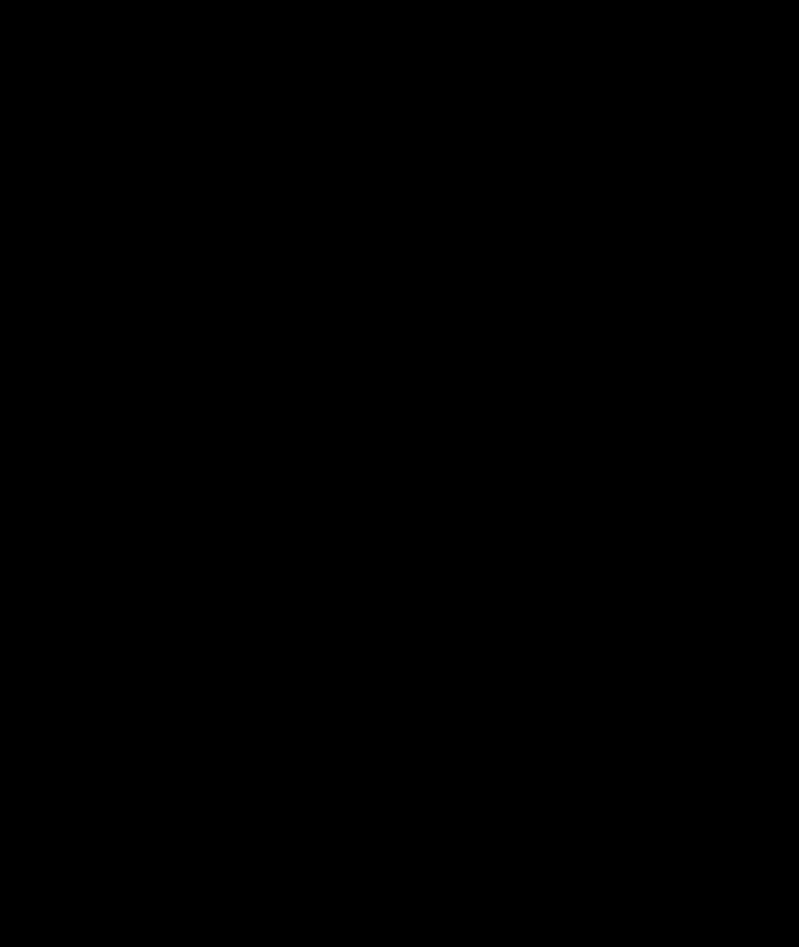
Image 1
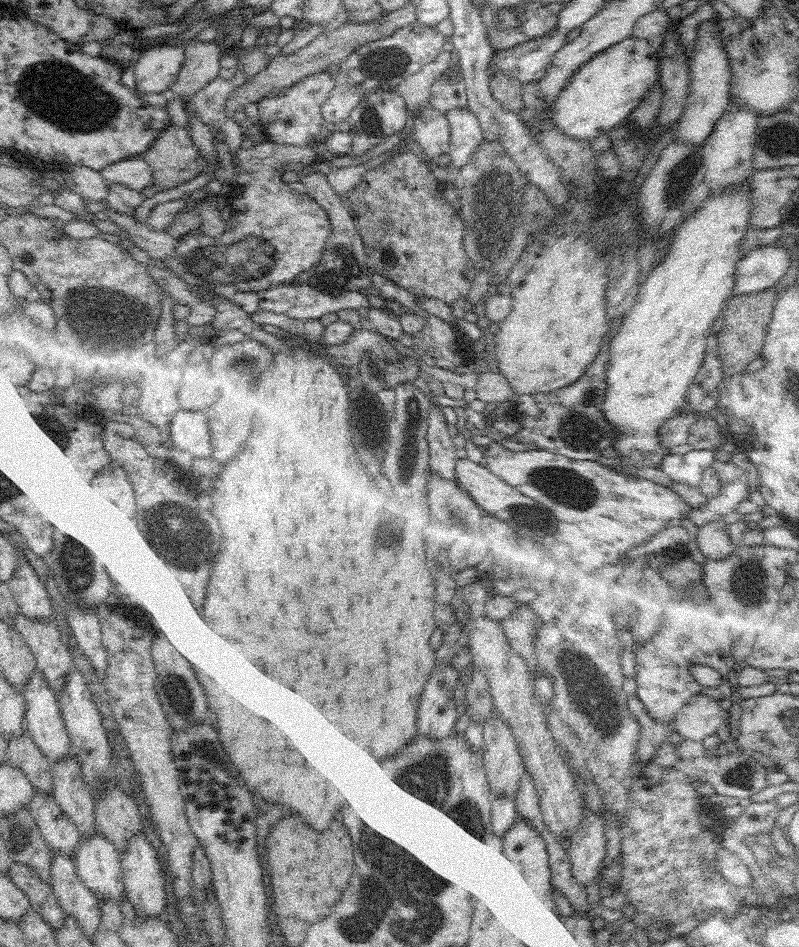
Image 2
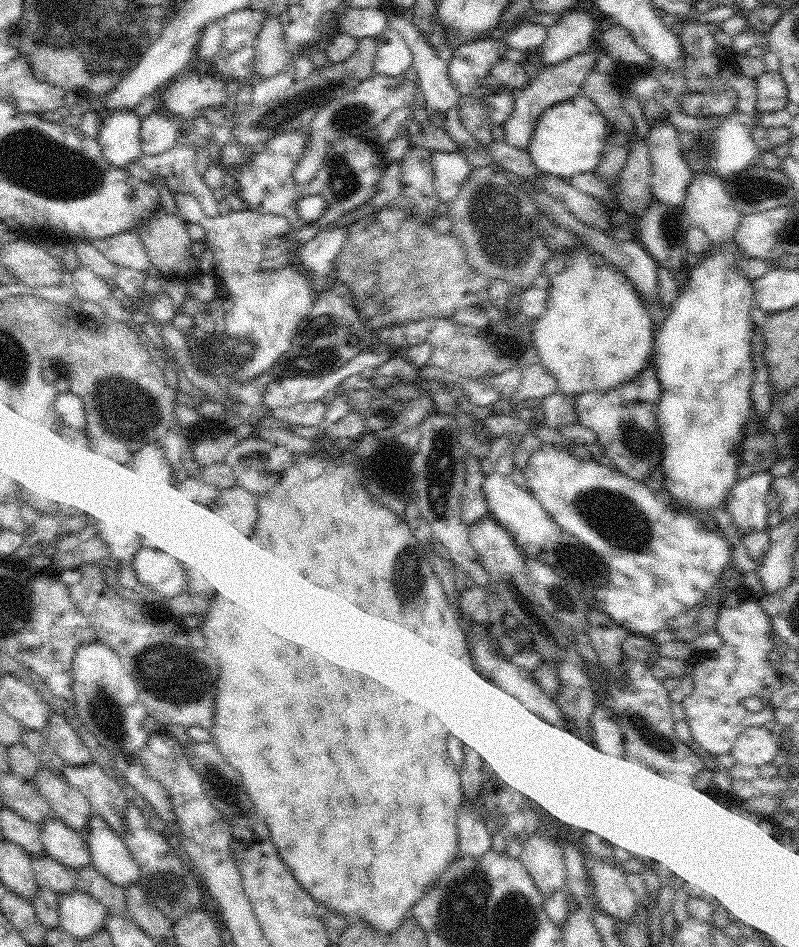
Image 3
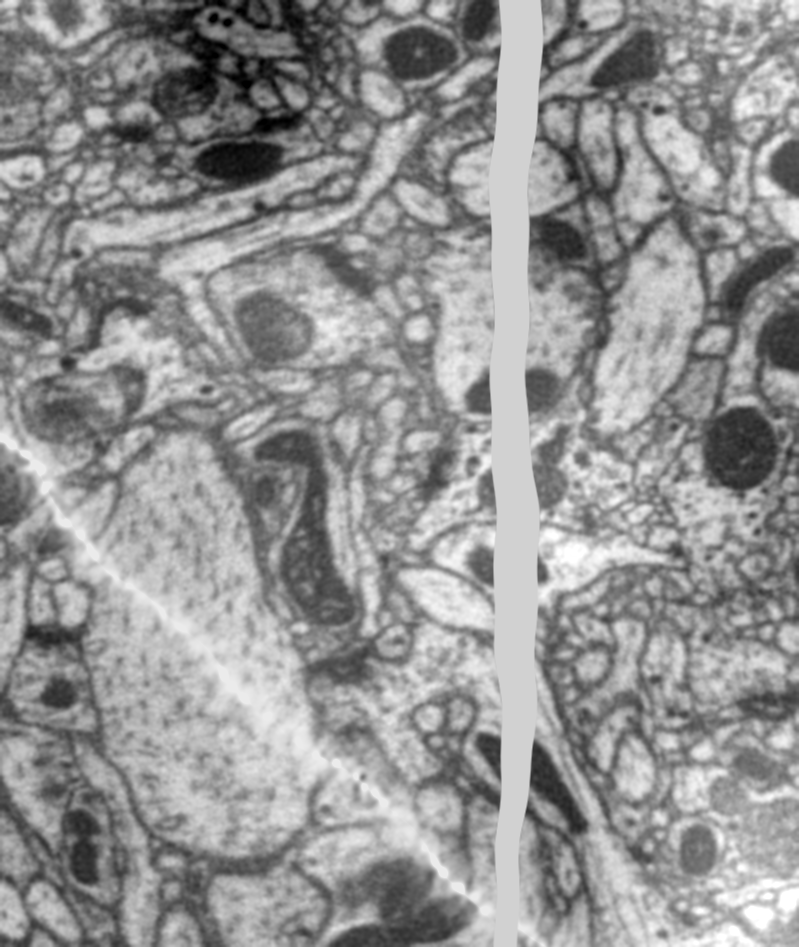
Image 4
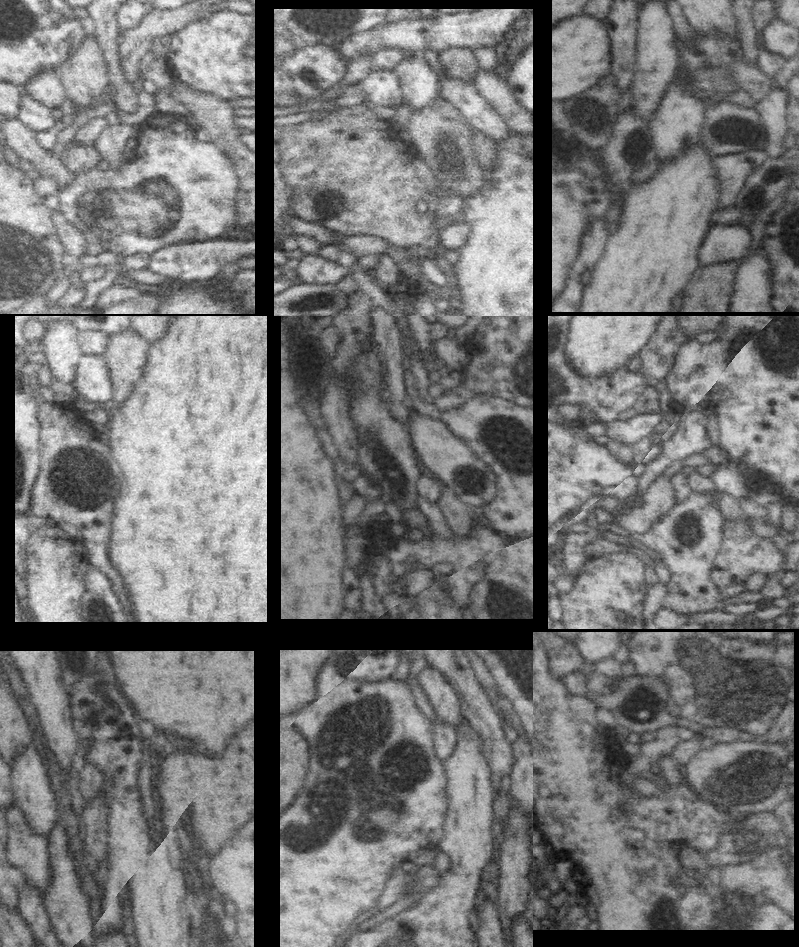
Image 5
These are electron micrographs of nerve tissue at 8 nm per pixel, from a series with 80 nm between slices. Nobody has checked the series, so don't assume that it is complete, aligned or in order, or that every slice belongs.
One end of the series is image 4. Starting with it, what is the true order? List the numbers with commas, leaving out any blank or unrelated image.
4, 5, 2, 3

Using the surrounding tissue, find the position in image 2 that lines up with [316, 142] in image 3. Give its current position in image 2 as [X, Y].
[351, 85]

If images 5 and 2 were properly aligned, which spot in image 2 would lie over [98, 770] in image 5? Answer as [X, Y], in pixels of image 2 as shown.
[209, 833]

